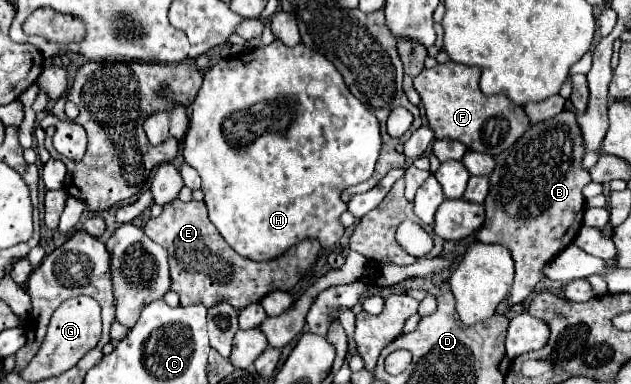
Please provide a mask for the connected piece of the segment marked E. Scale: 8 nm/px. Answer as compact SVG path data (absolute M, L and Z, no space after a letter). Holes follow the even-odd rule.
M174 200L166 204L164 212L158 218L150 218L144 224L144 232L148 238L152 238L154 242L162 244L168 250L172 290L180 294L182 306L204 304L206 308L212 308L220 302L228 302L236 310L242 310L252 302L260 302L272 290L290 290L320 252L318 240L312 240L310 254L304 260L298 258L296 248L290 248L280 258L268 262L250 262L248 258L240 256L226 244L226 240L220 236L214 224L208 220L206 204L196 200L190 202ZM208 256L214 256L218 260L218 276L210 274L212 262L204 260Z

